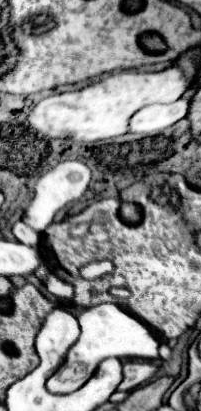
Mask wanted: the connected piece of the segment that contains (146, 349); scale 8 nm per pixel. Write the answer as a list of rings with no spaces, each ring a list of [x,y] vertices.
[[[97,304],[91,308],[83,308],[79,312],[77,320],[81,326],[81,336],[69,350],[65,364],[62,364],[56,373],[47,380],[46,386],[50,392],[66,394],[77,390],[79,386],[83,386],[83,382],[87,382],[95,374],[97,366],[105,358],[111,358],[111,356],[115,356],[119,360],[127,360],[127,358],[159,360],[161,342],[153,336],[153,332],[149,330],[149,326],[145,322],[141,322],[137,316],[125,312],[117,304]]]

